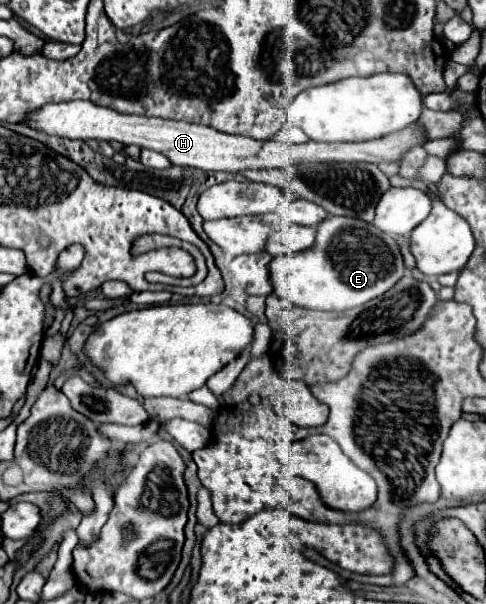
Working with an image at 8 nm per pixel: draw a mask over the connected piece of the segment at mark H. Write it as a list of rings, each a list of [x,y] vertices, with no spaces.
[[[67,101],[67,103],[47,103],[39,109],[33,109],[25,115],[23,121],[27,127],[35,131],[43,131],[47,135],[57,135],[65,139],[105,139],[105,141],[119,141],[123,145],[139,145],[153,151],[163,153],[173,165],[187,165],[199,169],[213,169],[213,171],[245,171],[245,169],[287,169],[297,167],[303,163],[381,163],[381,161],[397,161],[401,155],[425,143],[425,135],[417,123],[411,127],[387,135],[383,139],[367,141],[367,143],[317,143],[307,141],[301,145],[285,145],[275,139],[259,141],[251,137],[237,137],[229,133],[215,131],[205,125],[185,123],[185,121],[167,121],[157,117],[141,117],[141,115],[123,115],[109,107],[95,105],[91,101]]]

